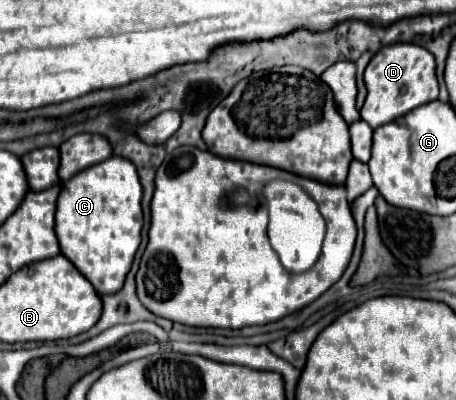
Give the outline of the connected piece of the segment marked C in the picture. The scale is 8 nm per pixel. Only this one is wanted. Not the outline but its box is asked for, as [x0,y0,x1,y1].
[56,155,142,295]

